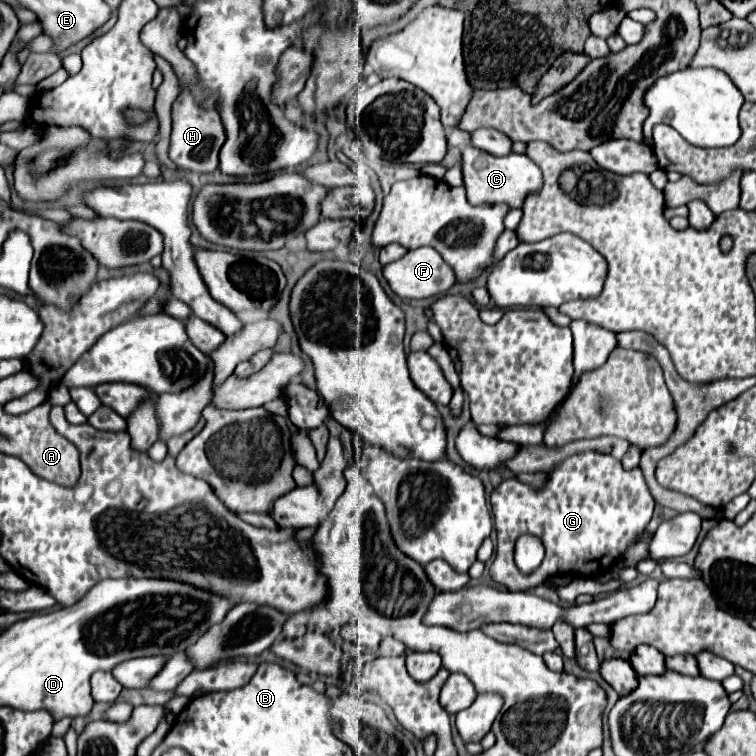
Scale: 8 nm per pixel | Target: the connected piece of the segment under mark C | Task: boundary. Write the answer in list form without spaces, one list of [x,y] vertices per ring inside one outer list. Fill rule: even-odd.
[[[466,147],[462,151],[462,159],[464,159],[464,167],[462,167],[464,187],[468,191],[468,201],[472,205],[508,203],[512,207],[522,207],[524,197],[528,197],[528,193],[540,191],[540,185],[544,183],[540,167],[534,161],[530,161],[528,155],[510,153],[504,157],[496,157],[496,155],[482,151],[482,149]]]

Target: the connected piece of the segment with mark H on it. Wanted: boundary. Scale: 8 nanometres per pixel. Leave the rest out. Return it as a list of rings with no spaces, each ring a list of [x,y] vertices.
[[[182,91],[172,105],[172,137],[170,137],[170,159],[188,171],[212,173],[218,167],[218,151],[224,145],[226,135],[220,115],[214,109],[198,105],[192,93]]]

